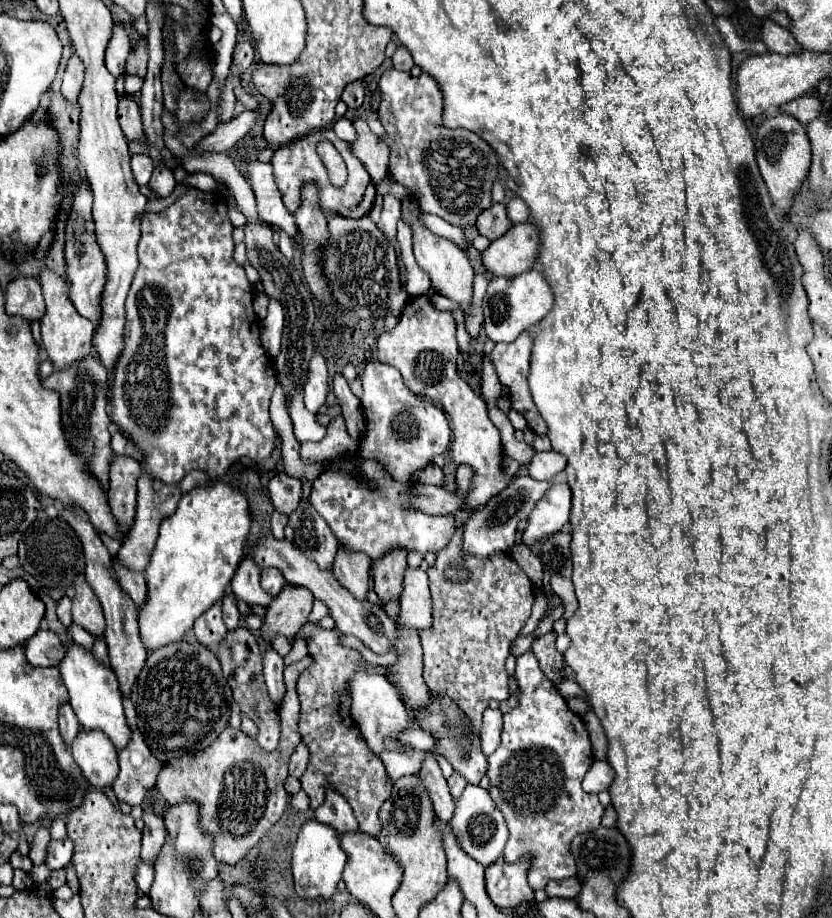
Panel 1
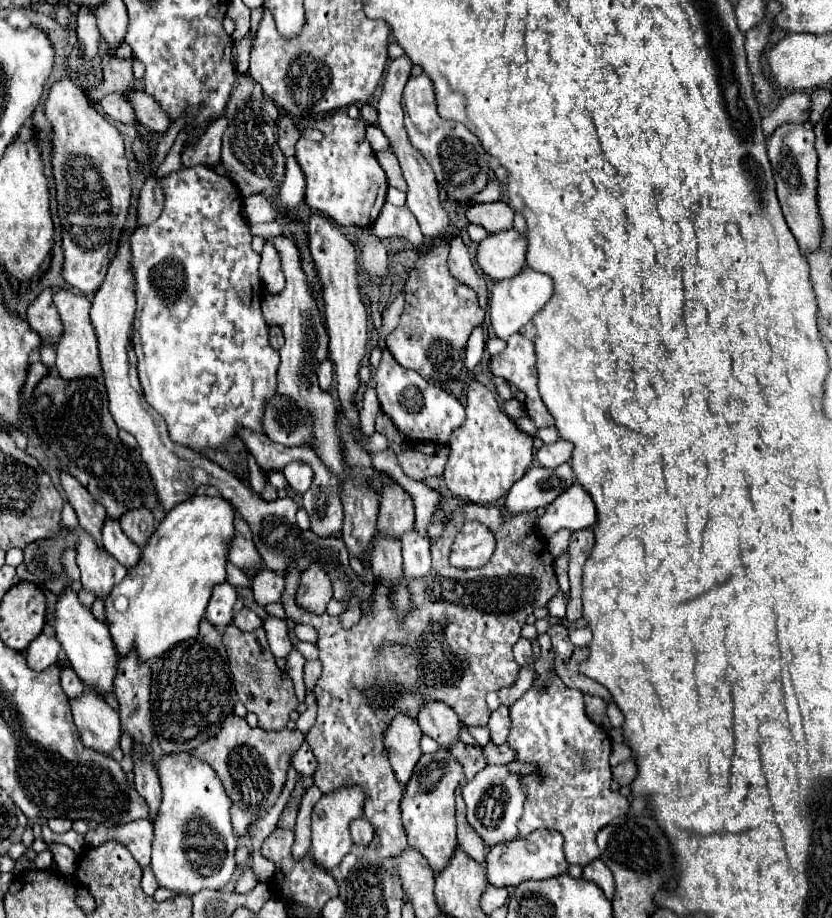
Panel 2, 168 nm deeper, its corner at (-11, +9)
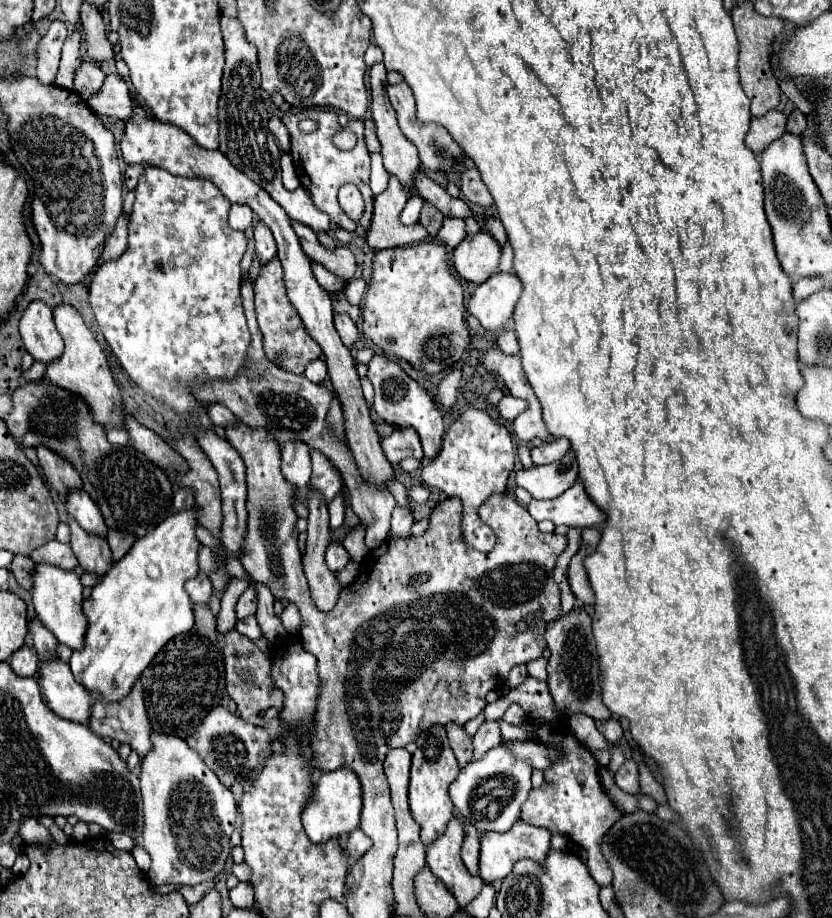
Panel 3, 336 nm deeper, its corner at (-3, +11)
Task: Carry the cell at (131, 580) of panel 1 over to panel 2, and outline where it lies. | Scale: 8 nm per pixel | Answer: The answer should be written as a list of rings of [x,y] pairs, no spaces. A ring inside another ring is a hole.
[[[109,517],[103,523],[103,547],[127,569],[135,567],[135,563],[139,563],[141,559],[141,549],[135,543],[131,543],[121,531],[119,523]]]

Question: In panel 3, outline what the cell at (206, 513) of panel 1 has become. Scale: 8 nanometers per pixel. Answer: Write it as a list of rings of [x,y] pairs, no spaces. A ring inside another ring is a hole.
[[[187,509],[169,515],[161,521],[153,531],[145,537],[139,537],[129,553],[117,561],[111,571],[107,571],[105,579],[93,587],[89,601],[83,603],[83,611],[87,613],[89,629],[87,629],[87,649],[83,653],[73,653],[69,667],[75,679],[85,685],[89,691],[101,693],[107,701],[119,701],[125,697],[143,669],[151,663],[157,651],[175,635],[187,633],[193,627],[193,603],[185,591],[185,581],[193,579],[199,573],[199,539],[195,535],[199,523],[199,509]]]

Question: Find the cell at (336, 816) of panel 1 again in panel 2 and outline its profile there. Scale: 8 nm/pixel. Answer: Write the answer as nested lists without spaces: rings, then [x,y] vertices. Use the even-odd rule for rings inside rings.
[[[357,819],[351,823],[351,837],[355,845],[369,845],[373,839],[373,827],[367,819]]]

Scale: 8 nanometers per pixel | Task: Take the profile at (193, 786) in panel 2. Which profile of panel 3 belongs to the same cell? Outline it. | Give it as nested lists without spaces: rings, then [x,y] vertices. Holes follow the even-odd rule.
[[[153,733],[151,741],[153,749],[139,767],[143,793],[141,847],[153,861],[147,877],[155,885],[197,885],[225,869],[237,803],[233,793],[183,739]]]

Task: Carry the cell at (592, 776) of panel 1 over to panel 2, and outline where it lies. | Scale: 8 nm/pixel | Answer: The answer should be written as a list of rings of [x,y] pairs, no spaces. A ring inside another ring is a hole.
[[[635,759],[623,761],[621,765],[617,765],[613,769],[613,781],[617,781],[619,785],[631,785],[635,777],[637,777],[637,763],[635,763]]]

